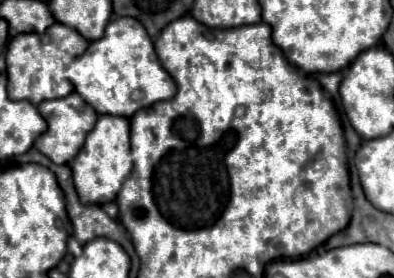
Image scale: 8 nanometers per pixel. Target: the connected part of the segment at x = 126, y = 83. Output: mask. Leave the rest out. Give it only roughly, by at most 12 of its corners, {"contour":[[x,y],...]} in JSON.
{"contour":[[133,17],[83,55],[45,53],[99,115],[129,119],[177,93]]}

